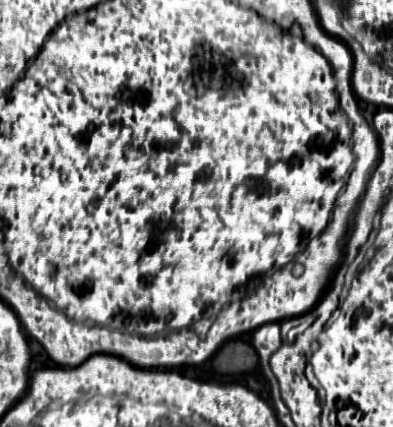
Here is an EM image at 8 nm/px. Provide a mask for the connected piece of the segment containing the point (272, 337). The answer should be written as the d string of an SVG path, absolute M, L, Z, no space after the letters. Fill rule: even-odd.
M267 323L267 327L259 327L259 331L253 333L253 347L259 353L261 369L267 375L271 375L269 359L281 347L281 343L283 343L283 339L281 339L281 327L277 323Z

